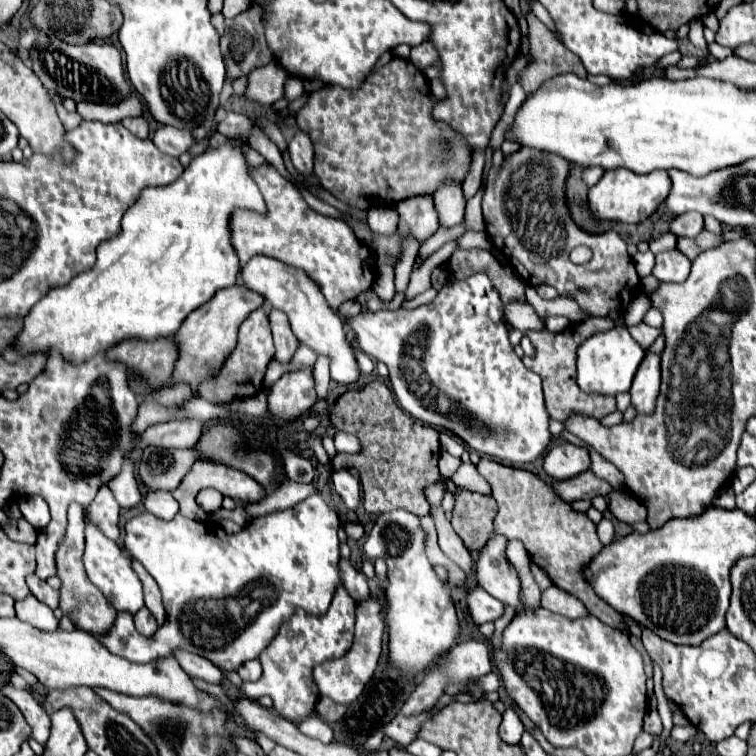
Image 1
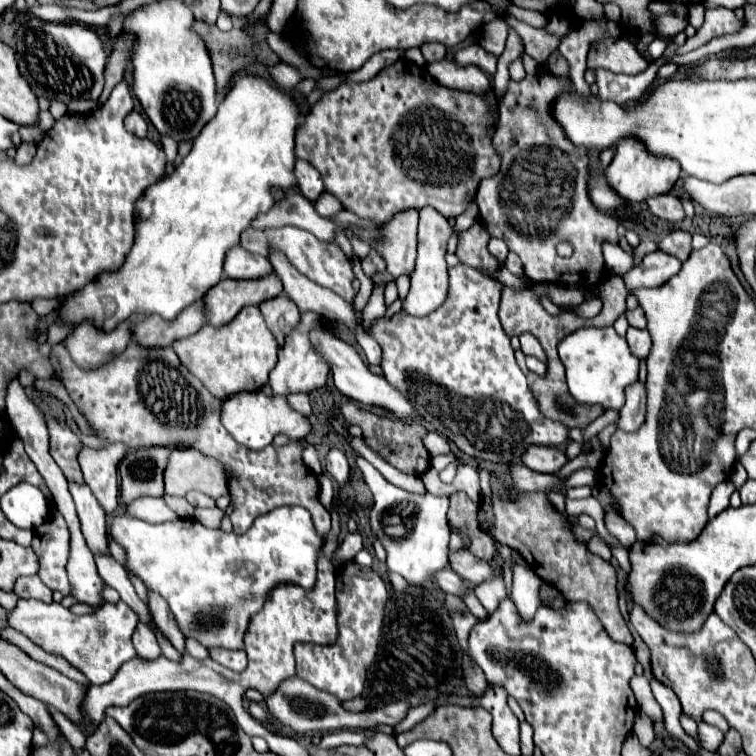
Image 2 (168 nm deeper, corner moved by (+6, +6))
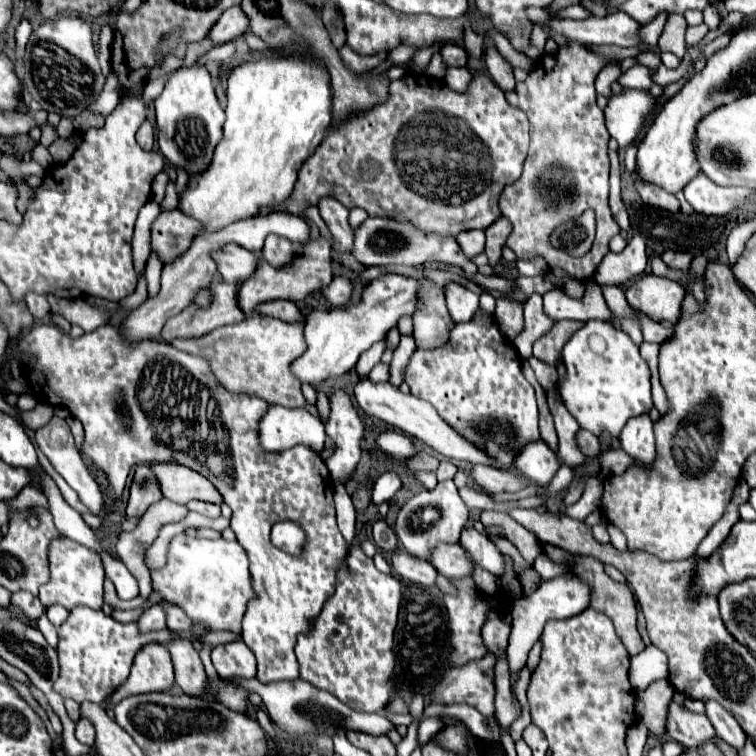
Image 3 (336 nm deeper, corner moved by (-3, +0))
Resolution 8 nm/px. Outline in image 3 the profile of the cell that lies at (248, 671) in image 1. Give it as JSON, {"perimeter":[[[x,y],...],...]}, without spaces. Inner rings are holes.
{"perimeter":[[[236,639],[226,645],[216,645],[212,649],[212,663],[222,679],[252,679],[256,675],[254,653],[246,647],[246,643],[242,643],[242,639]]]}

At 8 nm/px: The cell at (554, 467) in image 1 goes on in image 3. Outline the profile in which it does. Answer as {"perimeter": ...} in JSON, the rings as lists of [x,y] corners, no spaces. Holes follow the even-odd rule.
{"perimeter":[[[544,441],[528,443],[518,455],[516,467],[536,485],[548,485],[560,469],[560,459]]]}

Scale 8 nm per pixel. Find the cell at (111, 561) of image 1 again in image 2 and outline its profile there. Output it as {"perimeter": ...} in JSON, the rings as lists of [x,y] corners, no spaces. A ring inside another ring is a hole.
{"perimeter":[[[69,481],[69,491],[77,505],[77,515],[81,519],[81,529],[89,549],[93,553],[107,553],[107,517],[99,501],[85,483]]]}

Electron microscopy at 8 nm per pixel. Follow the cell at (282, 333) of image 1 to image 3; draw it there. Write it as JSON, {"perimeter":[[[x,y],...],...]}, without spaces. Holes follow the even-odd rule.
{"perimeter":[[[286,299],[262,303],[262,305],[258,307],[258,313],[276,317],[276,319],[280,319],[280,321],[284,321],[284,323],[304,323],[304,315],[300,313],[300,309],[298,309],[292,301],[286,301]]]}

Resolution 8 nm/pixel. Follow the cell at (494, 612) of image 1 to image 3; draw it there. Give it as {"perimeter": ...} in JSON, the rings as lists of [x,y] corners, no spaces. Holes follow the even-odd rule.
{"perimeter":[[[400,549],[394,551],[392,565],[394,565],[394,571],[400,577],[410,579],[412,583],[420,583],[420,585],[426,585],[426,587],[436,585],[438,571],[432,567],[432,563],[422,563],[420,559],[410,559],[406,555],[406,551],[400,551]]]}

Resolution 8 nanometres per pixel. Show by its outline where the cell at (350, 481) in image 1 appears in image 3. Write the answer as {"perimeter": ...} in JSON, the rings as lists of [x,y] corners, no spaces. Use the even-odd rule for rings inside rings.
{"perimeter":[[[338,389],[332,397],[332,413],[326,423],[326,435],[336,443],[334,455],[326,461],[326,467],[336,483],[348,483],[354,477],[356,465],[360,461],[360,441],[362,441],[362,421],[350,403],[350,397]]]}

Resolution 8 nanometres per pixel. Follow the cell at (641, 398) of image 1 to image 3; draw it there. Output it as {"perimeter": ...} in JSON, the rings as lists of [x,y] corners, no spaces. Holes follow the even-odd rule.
{"perimeter":[[[648,413],[636,415],[628,419],[620,433],[620,447],[634,459],[642,463],[652,463],[656,449],[654,449],[654,433],[652,433],[652,419]]]}

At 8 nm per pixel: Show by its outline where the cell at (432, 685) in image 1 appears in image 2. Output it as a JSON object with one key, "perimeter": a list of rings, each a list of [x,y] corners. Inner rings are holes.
{"perimeter":[[[289,677],[285,681],[281,681],[281,685],[265,699],[267,703],[267,711],[269,715],[279,721],[281,725],[287,725],[289,729],[293,729],[295,733],[303,735],[303,733],[329,733],[329,731],[341,731],[341,729],[369,729],[369,727],[377,727],[377,725],[397,725],[409,705],[407,703],[391,703],[391,705],[383,705],[377,707],[373,711],[363,711],[363,713],[353,713],[343,709],[341,701],[337,697],[333,697],[331,693],[325,693],[313,685],[309,685],[307,681],[301,681],[299,677]]]}

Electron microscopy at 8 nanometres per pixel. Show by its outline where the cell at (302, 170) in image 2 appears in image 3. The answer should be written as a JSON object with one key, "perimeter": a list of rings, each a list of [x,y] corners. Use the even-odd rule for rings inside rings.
{"perimeter":[[[322,197],[318,201],[318,209],[322,219],[326,221],[330,233],[336,239],[338,251],[350,251],[352,247],[352,227],[348,225],[348,209],[332,197]]]}

